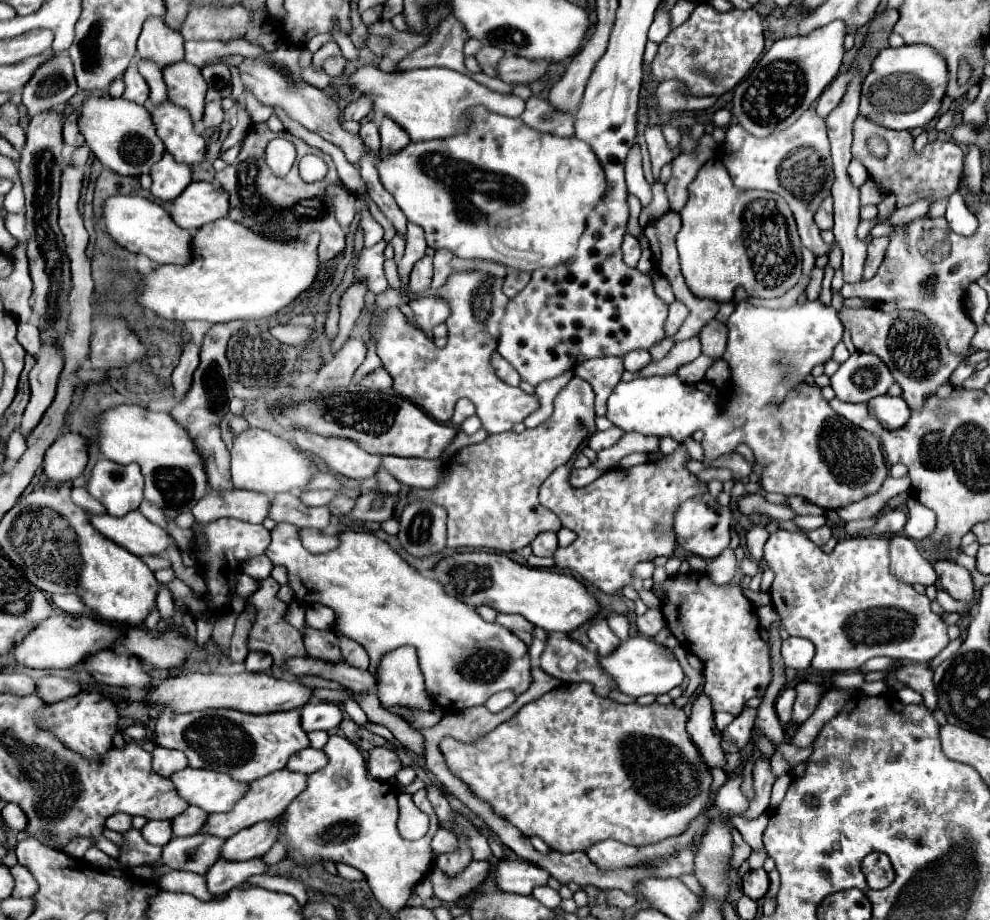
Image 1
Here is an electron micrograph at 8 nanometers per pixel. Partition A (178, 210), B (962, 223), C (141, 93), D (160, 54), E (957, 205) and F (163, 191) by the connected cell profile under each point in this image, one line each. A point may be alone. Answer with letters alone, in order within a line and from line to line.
A
B E
C
D
F

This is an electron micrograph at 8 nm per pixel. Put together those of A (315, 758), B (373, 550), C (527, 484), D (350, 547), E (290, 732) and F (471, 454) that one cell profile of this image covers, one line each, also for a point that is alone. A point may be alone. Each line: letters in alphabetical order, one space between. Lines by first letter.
A
B D
C F
E

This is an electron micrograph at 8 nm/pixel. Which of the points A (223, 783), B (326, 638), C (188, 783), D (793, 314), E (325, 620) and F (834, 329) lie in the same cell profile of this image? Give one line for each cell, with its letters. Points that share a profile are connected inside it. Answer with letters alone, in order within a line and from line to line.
A C
B
D F
E

